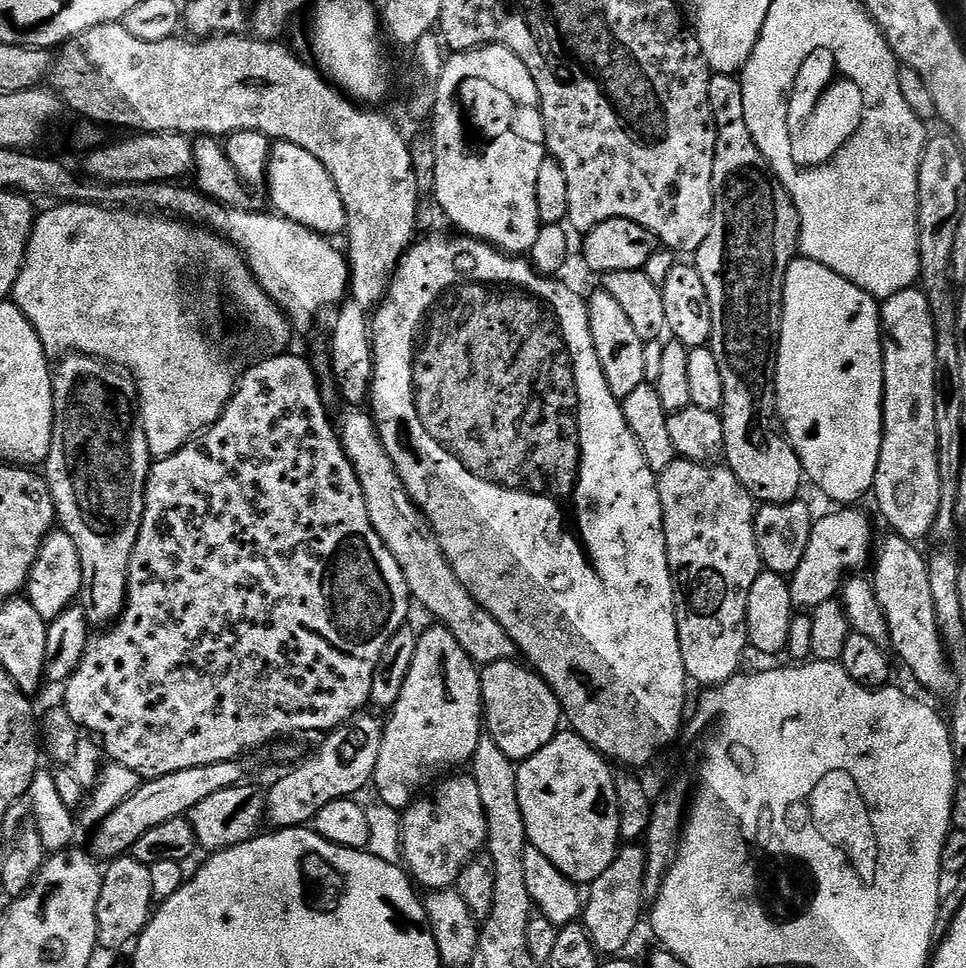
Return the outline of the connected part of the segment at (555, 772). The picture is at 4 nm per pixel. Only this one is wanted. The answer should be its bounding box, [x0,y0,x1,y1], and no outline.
[516,730,622,886]

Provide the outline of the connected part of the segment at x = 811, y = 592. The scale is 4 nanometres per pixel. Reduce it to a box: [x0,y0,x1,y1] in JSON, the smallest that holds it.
[790,506,874,610]

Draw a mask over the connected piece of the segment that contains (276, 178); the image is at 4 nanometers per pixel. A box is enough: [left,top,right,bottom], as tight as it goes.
[266,140,346,238]

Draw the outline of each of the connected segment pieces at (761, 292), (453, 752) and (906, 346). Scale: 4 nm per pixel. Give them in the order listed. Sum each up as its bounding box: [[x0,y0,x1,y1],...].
[[694,72,806,504],[372,626,484,810],[872,286,941,542]]

